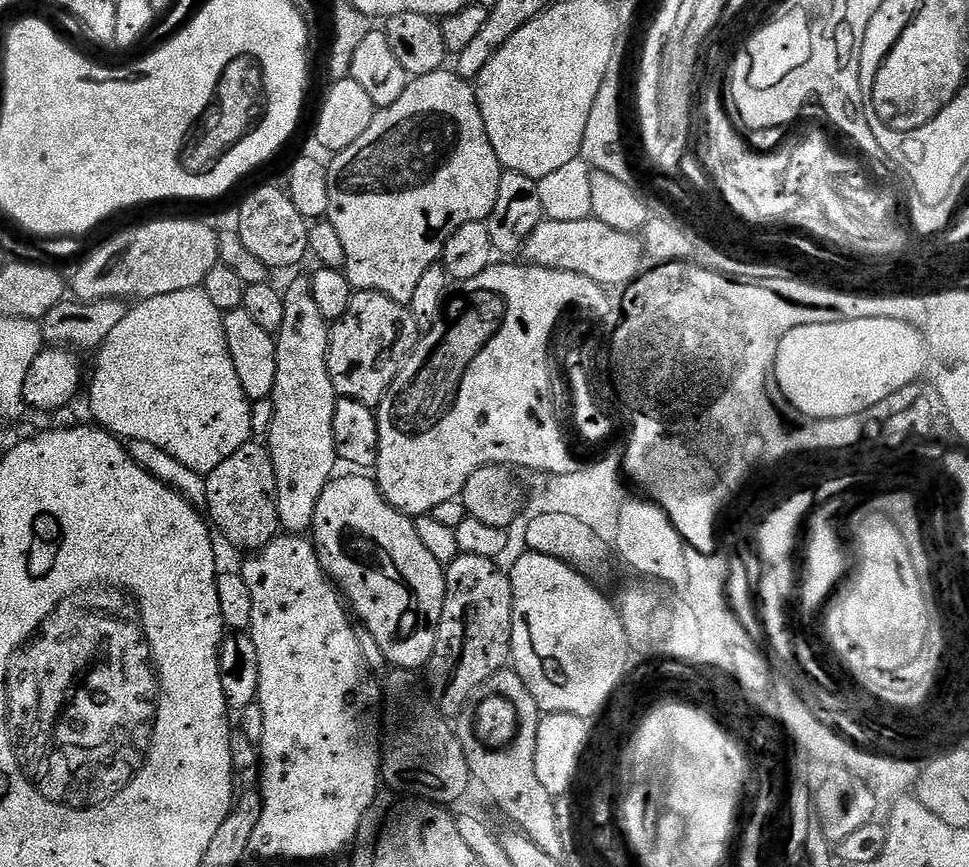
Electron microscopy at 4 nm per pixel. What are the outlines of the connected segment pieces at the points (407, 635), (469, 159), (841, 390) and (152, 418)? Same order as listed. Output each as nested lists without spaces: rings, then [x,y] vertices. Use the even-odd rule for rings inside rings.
[[[368,474],[340,476],[328,481],[316,497],[310,521],[310,541],[321,570],[346,601],[351,615],[378,642],[385,661],[396,670],[423,669],[432,657],[436,627],[446,596],[445,565],[427,552],[418,538],[413,517],[388,504],[375,479]]]
[[[441,70],[434,74],[415,77],[406,86],[402,98],[394,102],[394,106],[379,109],[370,122],[370,127],[352,145],[346,146],[346,150],[335,153],[329,160],[332,161],[327,161],[326,164],[328,170],[326,194],[329,195],[326,219],[332,223],[334,230],[338,230],[338,239],[342,242],[342,250],[346,252],[342,269],[344,275],[352,283],[353,289],[361,292],[381,292],[386,298],[405,306],[410,302],[410,298],[414,298],[414,290],[423,272],[430,270],[430,266],[434,266],[443,257],[444,243],[462,226],[487,221],[490,210],[494,210],[494,202],[498,198],[498,182],[502,171],[498,154],[494,154],[494,146],[490,146],[490,138],[486,134],[486,128],[478,110],[473,85],[461,79],[452,70]]]
[[[834,318],[829,324],[798,326],[790,330],[776,346],[774,376],[780,392],[809,421],[857,416],[870,406],[878,406],[882,398],[890,398],[903,380],[916,376],[918,359],[922,357],[921,333],[906,322],[888,318],[861,318],[858,321]]]
[[[203,287],[178,290],[174,294],[162,294],[158,298],[139,301],[135,306],[129,307],[122,322],[118,322],[118,326],[108,331],[108,337],[95,353],[95,356],[97,355],[96,369],[92,372],[92,385],[88,388],[88,400],[92,403],[92,416],[96,419],[93,421],[104,431],[112,433],[117,438],[123,438],[125,441],[150,442],[158,450],[165,452],[170,458],[177,459],[182,466],[194,472],[201,474],[212,472],[218,466],[222,466],[222,462],[226,462],[226,458],[230,458],[234,450],[249,443],[254,436],[251,430],[253,401],[248,399],[246,390],[242,390],[242,382],[238,382],[238,374],[234,371],[234,360],[230,358],[230,350],[226,346],[224,313],[218,310],[218,306],[214,306],[214,302],[210,302],[210,294],[206,294]]]

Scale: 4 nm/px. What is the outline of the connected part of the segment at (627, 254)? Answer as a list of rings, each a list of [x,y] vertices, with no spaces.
[[[547,218],[541,220],[534,234],[526,238],[522,256],[529,264],[582,274],[598,282],[604,290],[623,289],[642,271],[641,241],[633,233],[614,230],[606,226],[606,222],[598,222],[595,218],[578,222],[554,222]]]

